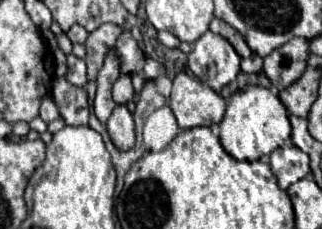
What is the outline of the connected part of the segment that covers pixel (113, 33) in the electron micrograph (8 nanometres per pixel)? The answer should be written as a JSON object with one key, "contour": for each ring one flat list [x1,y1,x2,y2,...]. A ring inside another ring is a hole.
{"contour":[[104,23,96,31,92,31,86,39,86,65,88,65,88,81,94,81,98,71,102,69,104,57,108,49,114,45,122,29,114,23]]}

